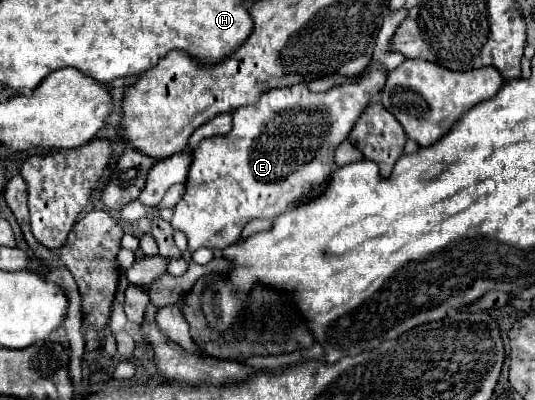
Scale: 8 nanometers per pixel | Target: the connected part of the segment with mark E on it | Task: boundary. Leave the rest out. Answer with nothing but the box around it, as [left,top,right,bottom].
[173,67,385,251]

